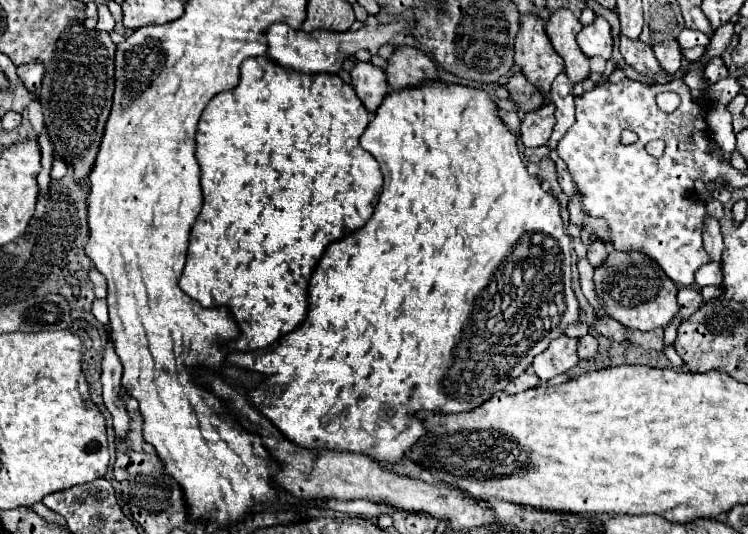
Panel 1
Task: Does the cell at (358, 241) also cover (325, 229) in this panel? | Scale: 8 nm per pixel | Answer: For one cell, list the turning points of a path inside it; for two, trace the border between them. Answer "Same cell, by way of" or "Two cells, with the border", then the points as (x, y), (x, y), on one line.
Two cells, with the border (309, 282), (329, 244), (341, 240), (342, 237), (349, 236), (350, 233), (360, 230), (367, 224), (374, 214), (381, 192)

